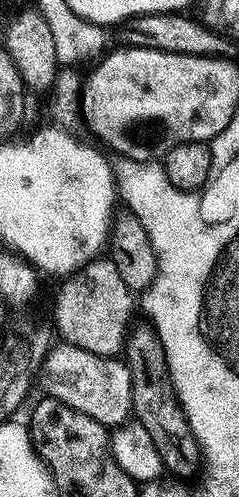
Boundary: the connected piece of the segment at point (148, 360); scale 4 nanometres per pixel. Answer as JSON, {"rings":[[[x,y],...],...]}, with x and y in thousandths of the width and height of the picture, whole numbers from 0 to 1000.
{"rings":[[[561,652],[523,680],[515,724],[540,736],[548,755],[552,837],[569,853],[594,855],[649,889],[649,907],[665,907],[678,938],[707,944],[741,964],[791,964],[808,950],[828,950],[845,934],[841,901],[774,841],[766,819],[724,783],[682,690],[636,652]]]}

